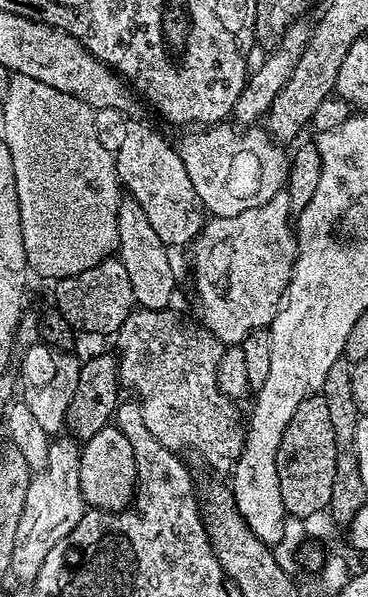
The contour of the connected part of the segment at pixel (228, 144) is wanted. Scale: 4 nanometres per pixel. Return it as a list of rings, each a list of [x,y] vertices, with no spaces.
[[[222,122],[212,124],[203,129],[192,129],[180,142],[176,143],[176,150],[180,155],[183,166],[186,167],[187,176],[195,188],[195,194],[204,206],[206,213],[212,217],[235,217],[243,214],[247,209],[253,209],[269,199],[277,192],[284,191],[287,184],[290,155],[285,152],[284,145],[274,140],[261,126],[245,126]]]

